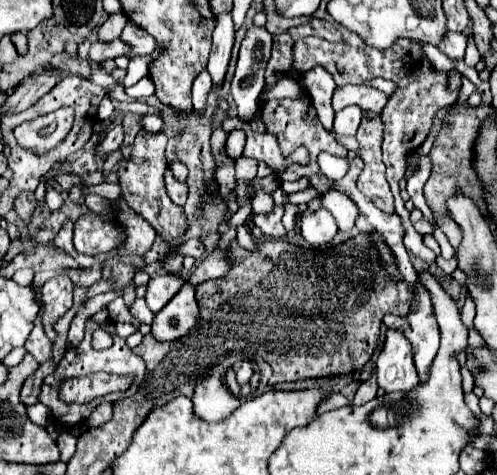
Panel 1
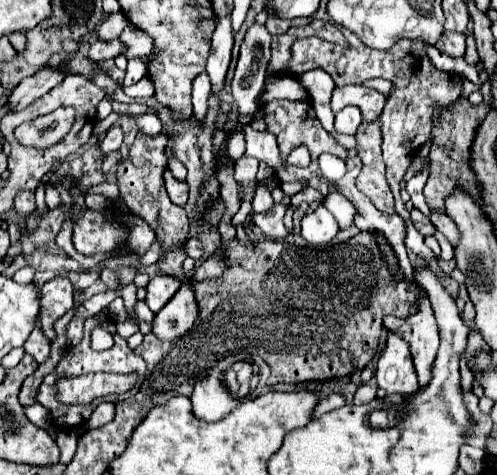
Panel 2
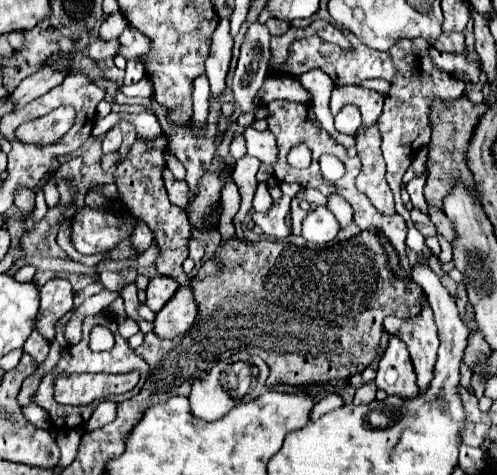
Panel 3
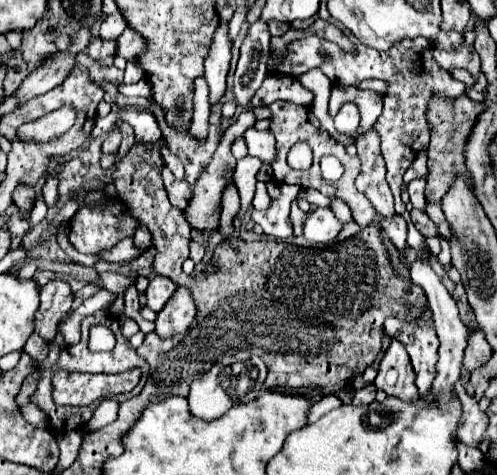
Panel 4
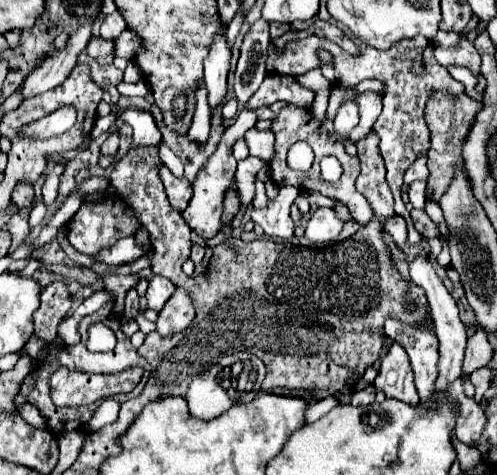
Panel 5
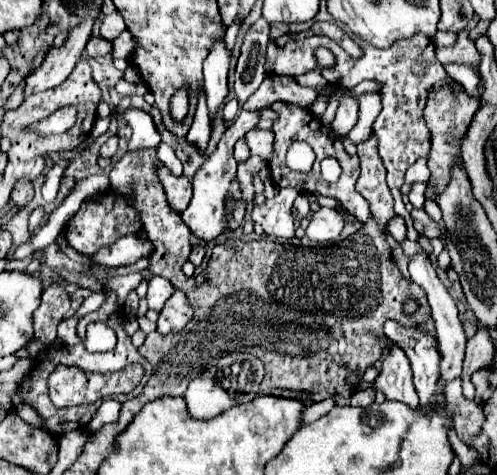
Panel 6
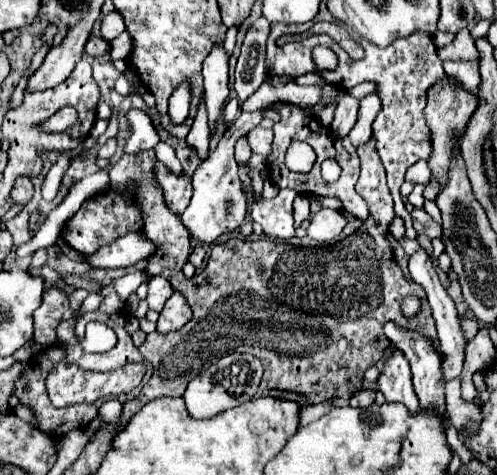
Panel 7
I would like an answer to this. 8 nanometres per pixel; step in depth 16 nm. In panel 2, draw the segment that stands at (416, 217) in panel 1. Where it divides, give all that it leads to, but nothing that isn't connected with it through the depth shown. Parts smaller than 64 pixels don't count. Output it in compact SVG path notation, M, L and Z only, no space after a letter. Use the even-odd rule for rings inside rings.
M412 210L412 224L414 224L414 228L420 232L420 234L424 234L424 236L430 236L430 234L434 234L434 226L432 226L432 222L420 212L420 210Z

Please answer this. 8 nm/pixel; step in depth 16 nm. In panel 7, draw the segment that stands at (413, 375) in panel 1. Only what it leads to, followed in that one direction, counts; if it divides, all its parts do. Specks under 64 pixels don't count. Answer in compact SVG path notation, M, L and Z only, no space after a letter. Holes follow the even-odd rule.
M394 348L392 354L388 356L388 360L384 360L384 370L382 370L376 386L386 396L388 402L402 402L412 412L418 410L418 396L414 392L410 364L408 364L404 352L400 352L398 348Z

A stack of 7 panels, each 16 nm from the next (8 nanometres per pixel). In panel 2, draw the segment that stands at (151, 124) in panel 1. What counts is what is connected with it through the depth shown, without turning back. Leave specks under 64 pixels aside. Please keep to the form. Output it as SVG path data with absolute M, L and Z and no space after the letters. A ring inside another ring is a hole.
M156 114L133 115L135 122L138 122L138 130L144 132L146 136L154 136L162 132L162 122Z

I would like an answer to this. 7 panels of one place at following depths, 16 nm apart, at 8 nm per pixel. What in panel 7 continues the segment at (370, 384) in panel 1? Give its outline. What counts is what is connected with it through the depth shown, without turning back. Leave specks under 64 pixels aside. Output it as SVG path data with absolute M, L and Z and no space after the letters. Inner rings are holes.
M360 390L350 398L350 406L358 406L358 408L366 408L374 402L374 390Z

